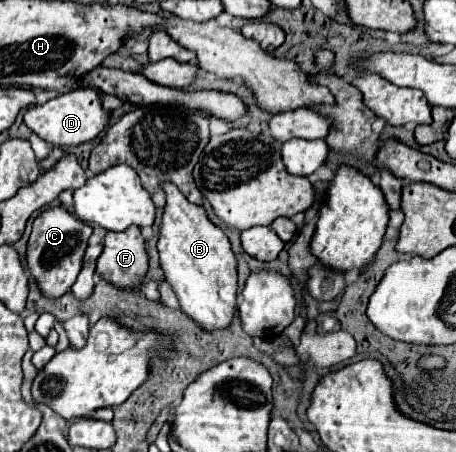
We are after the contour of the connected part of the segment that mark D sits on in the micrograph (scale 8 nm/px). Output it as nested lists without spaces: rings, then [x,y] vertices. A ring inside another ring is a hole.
[[[90,86],[74,88],[54,100],[48,100],[40,106],[30,106],[24,114],[24,124],[38,134],[42,140],[62,148],[62,146],[78,146],[90,140],[96,140],[100,134],[106,132],[110,120],[110,110],[104,110],[102,96],[98,90]]]

